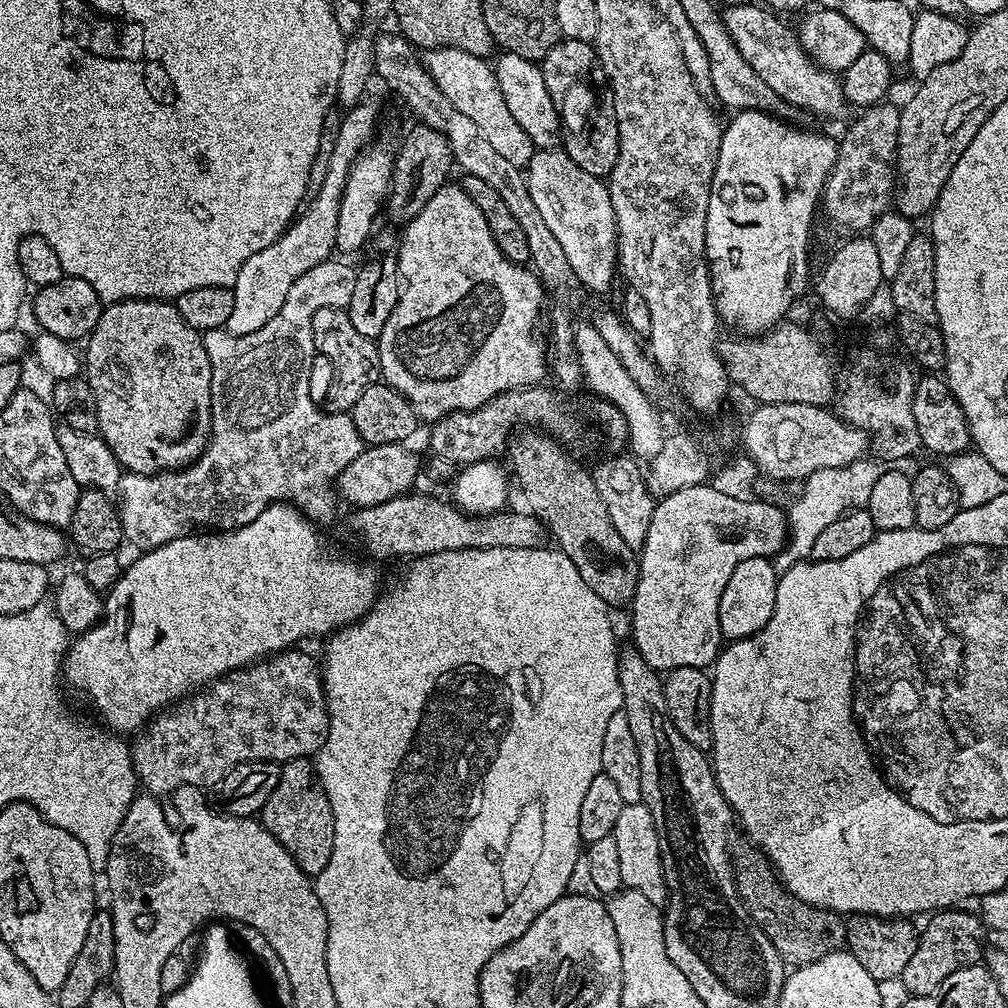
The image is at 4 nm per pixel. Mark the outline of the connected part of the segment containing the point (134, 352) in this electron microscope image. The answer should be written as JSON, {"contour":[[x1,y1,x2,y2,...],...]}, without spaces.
{"contour":[[120,300,117,304,109,304,101,311,98,318,98,326,94,326,94,330,86,338,86,345,88,344,88,353,83,353,82,360,86,365,86,379,94,390,94,402,98,406,98,435,101,436,107,444,110,446,110,450,114,454,114,458,118,458,121,469,137,472,143,476,154,476,157,472,170,472,173,470,179,470,188,467,189,464,193,464,197,458,204,452,204,449,208,447,208,437,212,435,212,390,214,387,214,381,212,379,212,367,210,366,210,358,206,354,204,349,204,337,196,329,191,328,189,324,182,318,182,314,178,314,175,303,166,300]]}

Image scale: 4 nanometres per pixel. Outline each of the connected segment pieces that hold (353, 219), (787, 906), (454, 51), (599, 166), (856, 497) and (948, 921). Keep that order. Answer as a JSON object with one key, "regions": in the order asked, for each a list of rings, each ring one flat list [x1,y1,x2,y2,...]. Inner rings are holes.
{"regions":[[[370,146,360,154,348,172,346,190,343,191,342,202,339,204,338,231,335,239,336,252,347,256,358,251,368,240,376,216,387,201,392,183,392,165,394,163,391,151,377,146]],[[760,850,751,851,735,857,736,894,748,911,753,925,764,932,766,938,770,938,778,954,783,956,785,965,814,963,821,955,822,948,825,953,839,949,844,944,845,921,835,912,812,908,791,896,780,883,775,868,768,863,767,855],[823,940,824,947,820,948]],[[434,48,423,53,422,61,427,73,433,76,438,90,442,90,442,94,453,103,455,109,474,120,482,138,490,142,502,154,502,158,519,166,527,165,534,145,510,114,496,81,493,65,485,57,457,48]],[[566,40,559,42,546,53,542,61,546,90,556,103,560,123,563,128,562,148,582,170,602,170,604,178,604,158,608,158,608,144,614,144,614,154,620,149,620,139,616,120,612,117,612,97,602,92,602,72,596,49,586,40]],[[871,459,855,460,844,468,827,468,814,470,802,481,804,488,800,497,786,508,788,535,787,543,774,556,774,565,777,573,790,570,790,566,807,561,812,555,814,538,826,530,839,516,849,510,860,510,865,507,870,498,870,490,874,490,874,482,878,482,881,465,871,464]],[[960,910,937,911,927,917,928,925,919,929,918,950,914,950,903,975,909,996,925,996,936,992,938,986,942,986,942,982,946,982,946,978,954,974,954,970,962,970,972,964,981,963,982,953,985,951,986,925,975,911,972,911,973,913,956,911]]]}

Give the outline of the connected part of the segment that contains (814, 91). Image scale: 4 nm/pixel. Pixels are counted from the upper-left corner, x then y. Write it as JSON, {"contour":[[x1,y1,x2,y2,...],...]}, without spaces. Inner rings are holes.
{"contour":[[742,2,733,8,723,9,725,28,742,58,762,78,771,90,797,110,805,108,816,116,840,116,846,111,842,86,837,73,827,72,814,63,795,35,788,36,784,24,775,11,756,4]]}

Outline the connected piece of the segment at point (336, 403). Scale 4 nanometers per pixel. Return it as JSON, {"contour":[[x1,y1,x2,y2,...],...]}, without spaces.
{"contour":[[323,308,314,314,312,333,316,335,316,351,328,359,332,367,332,385,328,388,329,413,351,413,354,402,362,398,362,390,381,379,379,350,377,341,370,336,358,334,354,322,350,322,347,311,343,308]]}

